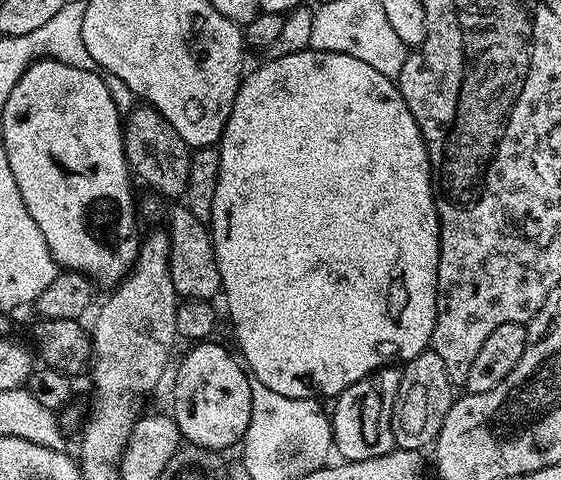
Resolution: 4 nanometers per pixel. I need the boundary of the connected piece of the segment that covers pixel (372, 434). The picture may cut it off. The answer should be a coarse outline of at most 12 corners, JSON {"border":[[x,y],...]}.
{"border":[[401,368],[338,394],[333,448],[343,462],[396,448],[390,420]]}

